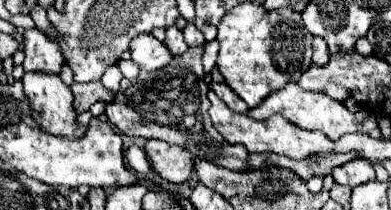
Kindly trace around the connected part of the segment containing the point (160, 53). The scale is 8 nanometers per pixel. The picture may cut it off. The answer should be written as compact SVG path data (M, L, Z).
M138 34L130 42L130 54L132 54L132 62L140 70L156 70L168 64L168 60L172 60L168 48L162 42L158 42L152 34Z

